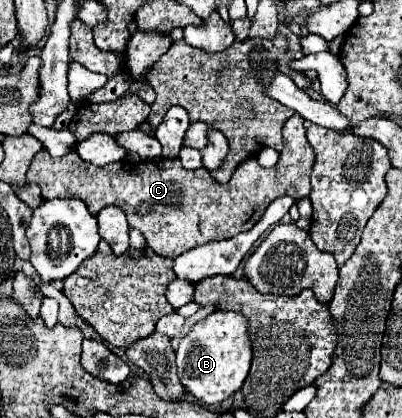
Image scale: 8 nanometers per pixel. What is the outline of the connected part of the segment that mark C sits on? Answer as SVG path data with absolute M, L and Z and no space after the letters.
M293 115L285 121L285 149L275 167L261 167L255 157L241 163L229 183L217 183L209 169L201 167L189 171L177 157L163 157L159 163L121 161L115 165L95 167L85 163L77 151L55 159L41 149L27 171L27 183L41 187L43 199L81 199L91 215L97 215L103 207L119 207L129 221L131 229L143 233L147 245L163 257L179 257L181 253L211 243L235 237L249 231L263 215L267 205L277 197L289 195L295 201L311 193L311 167L313 149L305 139L305 119Z

